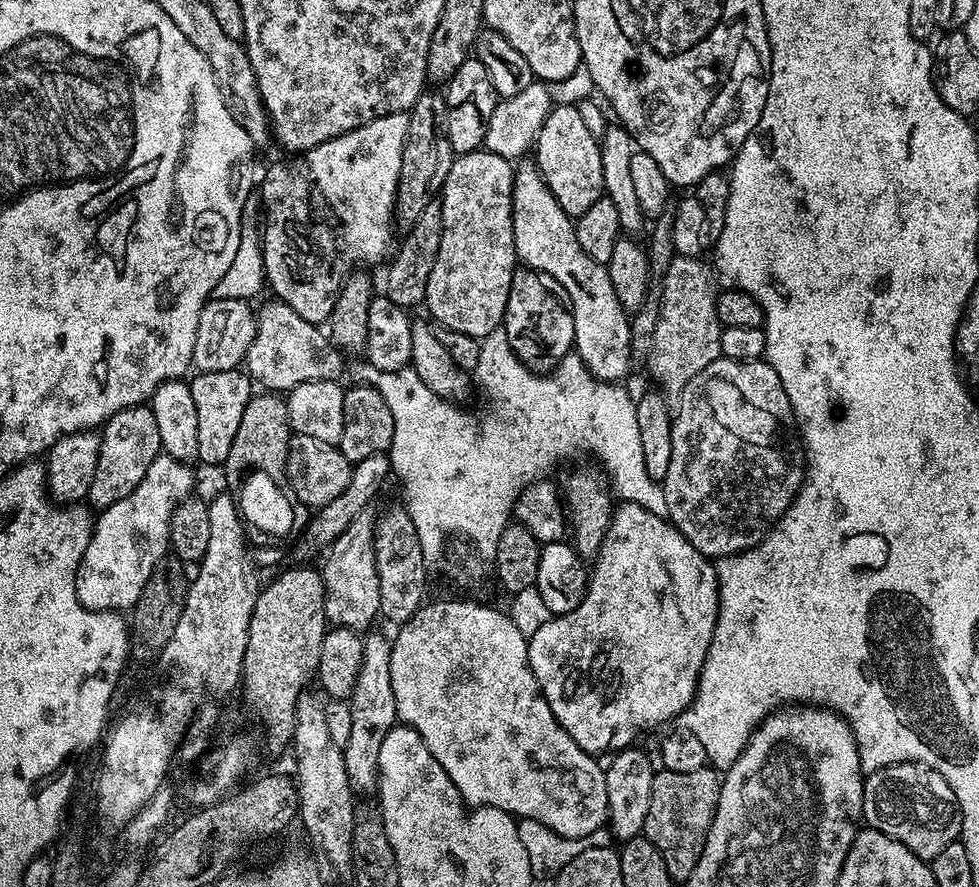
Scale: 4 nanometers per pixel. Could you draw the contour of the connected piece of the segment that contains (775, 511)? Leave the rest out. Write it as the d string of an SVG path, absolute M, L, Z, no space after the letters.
M721 358L690 378L674 408L670 470L662 482L662 508L672 525L703 556L733 556L753 548L784 517L805 479L796 416L778 374L768 363L763 359L738 362Z

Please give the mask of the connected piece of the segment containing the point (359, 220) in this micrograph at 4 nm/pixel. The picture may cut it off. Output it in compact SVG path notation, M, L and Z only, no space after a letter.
M408 112L386 114L338 138L322 142L308 152L288 158L292 160L270 165L264 172L264 181L261 184L259 181L258 192L266 213L262 224L262 243L267 287L276 291L275 299L279 303L290 306L290 310L306 318L306 322L320 326L327 321L334 310L345 269L355 269L363 265L360 264L363 260L368 264L380 264L385 259L384 264L389 259L394 248L392 232L396 191L398 174L402 170L402 146L406 142L407 125Z

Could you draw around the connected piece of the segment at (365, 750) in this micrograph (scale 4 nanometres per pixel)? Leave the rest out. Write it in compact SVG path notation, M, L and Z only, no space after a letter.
M371 632L367 633L369 636L363 637L362 666L358 670L352 695L347 701L354 718L350 722L350 742L346 742L346 746L342 749L346 762L346 778L350 782L353 793L356 794L377 791L378 750L382 750L382 738L386 738L388 731L398 724L394 686L390 686L392 641L380 632Z

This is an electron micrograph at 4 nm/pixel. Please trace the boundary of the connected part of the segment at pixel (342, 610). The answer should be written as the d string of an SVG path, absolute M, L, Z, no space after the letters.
M371 507L364 508L362 514L358 514L358 518L354 518L354 522L350 522L350 526L346 526L343 534L327 549L328 561L322 567L322 575L326 593L324 611L329 625L364 630L372 619L380 616L378 566L374 558L378 516L372 511Z

